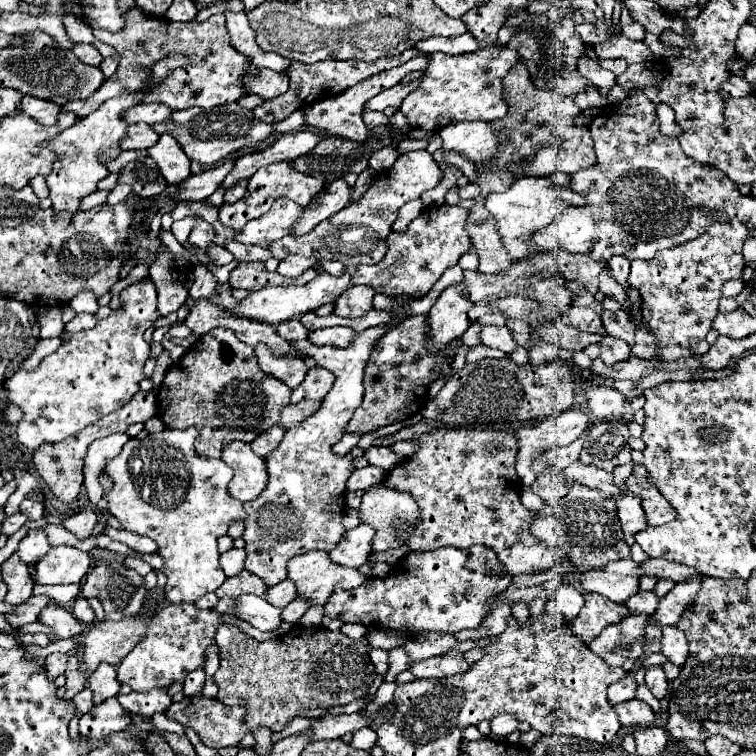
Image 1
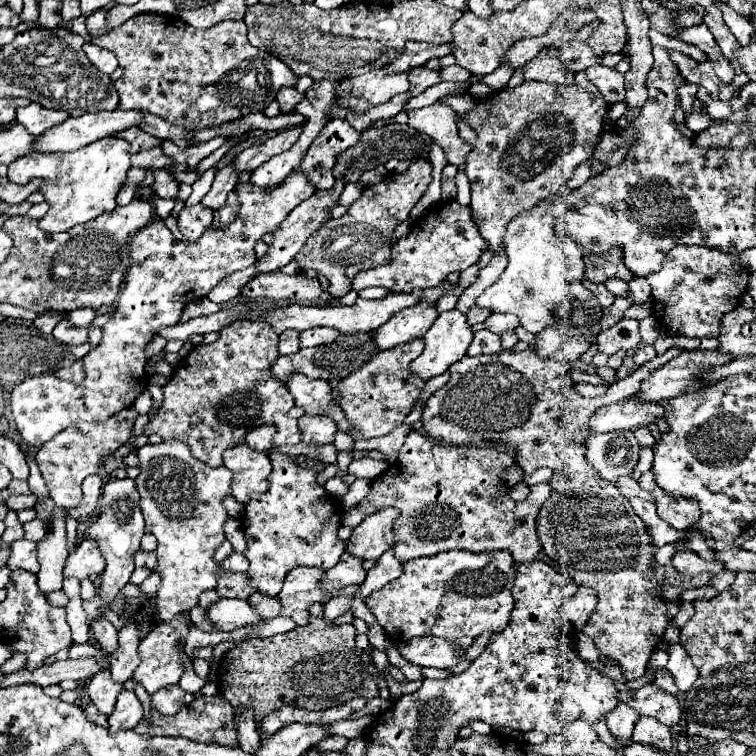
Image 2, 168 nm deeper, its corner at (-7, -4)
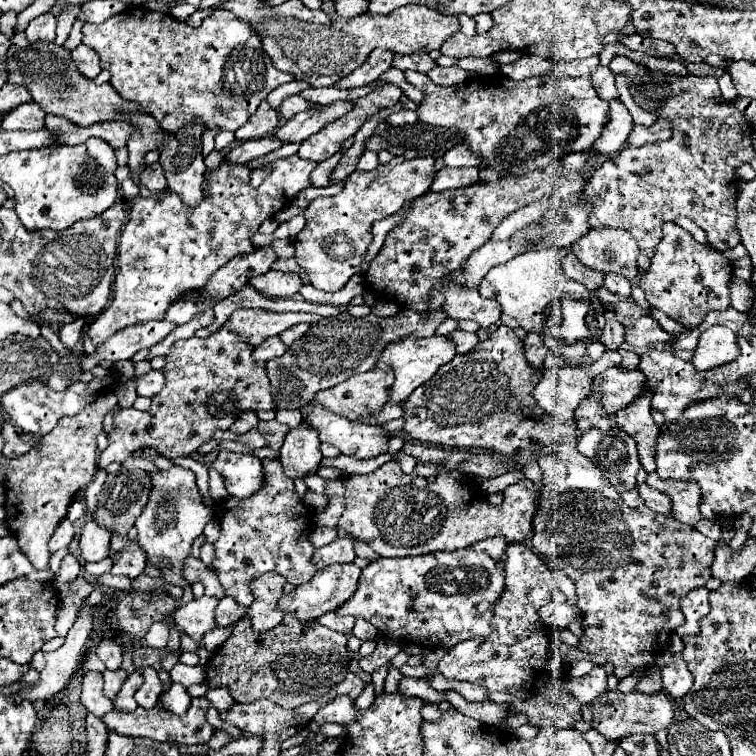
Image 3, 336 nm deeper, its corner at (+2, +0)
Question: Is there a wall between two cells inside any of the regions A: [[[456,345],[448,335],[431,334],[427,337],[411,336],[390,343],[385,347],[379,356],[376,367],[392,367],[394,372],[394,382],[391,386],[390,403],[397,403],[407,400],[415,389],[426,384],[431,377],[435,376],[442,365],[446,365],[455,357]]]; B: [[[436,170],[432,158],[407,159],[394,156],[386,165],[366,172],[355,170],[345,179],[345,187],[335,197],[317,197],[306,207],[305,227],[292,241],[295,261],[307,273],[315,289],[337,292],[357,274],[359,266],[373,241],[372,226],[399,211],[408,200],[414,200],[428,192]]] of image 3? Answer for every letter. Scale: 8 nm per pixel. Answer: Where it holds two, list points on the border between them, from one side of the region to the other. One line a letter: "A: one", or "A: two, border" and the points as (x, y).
A: one
B: one

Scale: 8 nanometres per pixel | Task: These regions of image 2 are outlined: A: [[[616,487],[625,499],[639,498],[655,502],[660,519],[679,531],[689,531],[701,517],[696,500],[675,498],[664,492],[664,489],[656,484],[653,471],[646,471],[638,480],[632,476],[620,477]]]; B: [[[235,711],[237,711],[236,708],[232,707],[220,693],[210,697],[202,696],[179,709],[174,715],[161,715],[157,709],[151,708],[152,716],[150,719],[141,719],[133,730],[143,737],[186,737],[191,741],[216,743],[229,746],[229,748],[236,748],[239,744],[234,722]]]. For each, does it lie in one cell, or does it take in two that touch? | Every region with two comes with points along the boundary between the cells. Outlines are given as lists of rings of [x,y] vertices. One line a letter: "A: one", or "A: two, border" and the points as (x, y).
A: two, border (638, 480), (638, 483), (650, 493), (655, 501)
B: one

